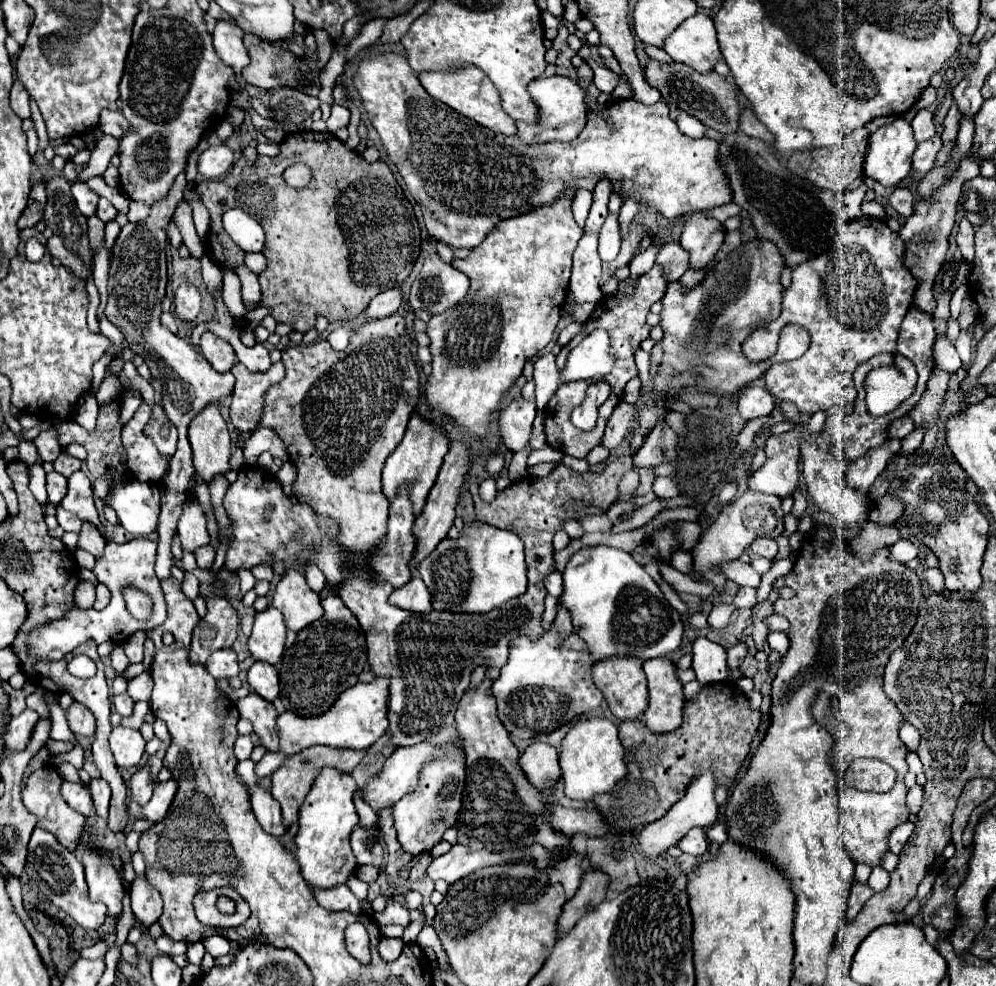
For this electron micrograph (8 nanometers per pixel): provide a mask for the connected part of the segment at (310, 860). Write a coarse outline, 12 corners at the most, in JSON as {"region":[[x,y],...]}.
{"region":[[324,767],[300,807],[294,857],[318,887],[356,869],[350,773]]}

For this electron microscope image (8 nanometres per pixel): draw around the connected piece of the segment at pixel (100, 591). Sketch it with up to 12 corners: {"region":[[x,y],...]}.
{"region":[[106,585],[96,587],[94,609],[104,609],[110,601]]}

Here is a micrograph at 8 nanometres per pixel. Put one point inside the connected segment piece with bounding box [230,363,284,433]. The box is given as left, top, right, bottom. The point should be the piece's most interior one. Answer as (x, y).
(248, 397)

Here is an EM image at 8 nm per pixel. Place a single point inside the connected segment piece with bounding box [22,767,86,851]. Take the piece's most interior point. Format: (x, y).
(42, 798)

